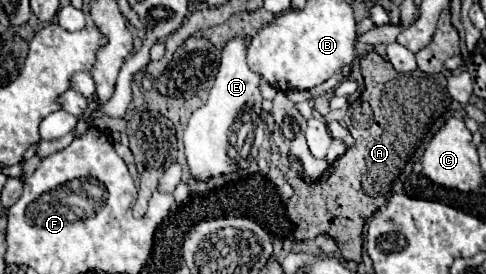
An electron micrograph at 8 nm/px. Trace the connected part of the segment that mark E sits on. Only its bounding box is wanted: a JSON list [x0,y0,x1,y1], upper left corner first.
[184,38,262,180]

